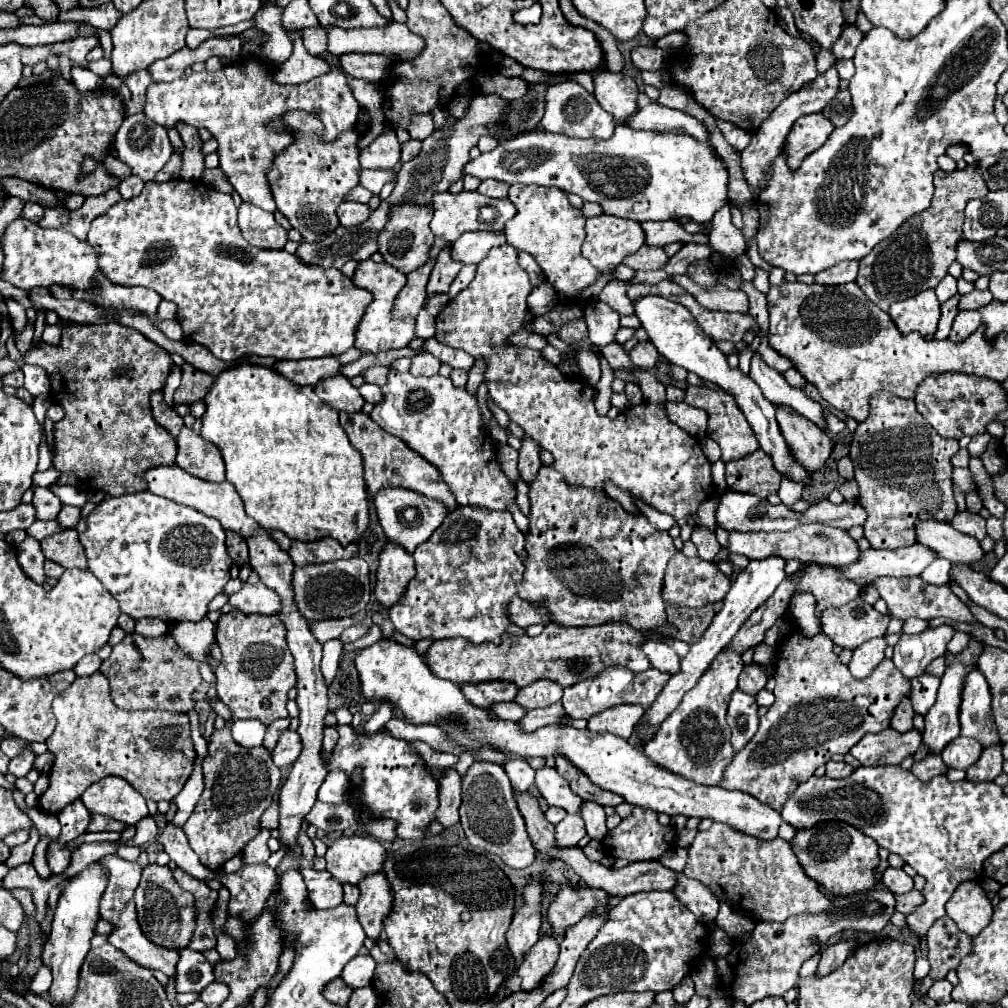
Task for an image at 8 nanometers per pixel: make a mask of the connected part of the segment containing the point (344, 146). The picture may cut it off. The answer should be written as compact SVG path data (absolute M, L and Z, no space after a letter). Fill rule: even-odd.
M292 112L292 116L288 116L284 122L288 128L298 128L300 136L296 144L284 148L284 152L276 156L268 172L270 188L278 210L290 220L292 228L302 234L302 240L320 242L338 228L336 208L344 194L358 186L356 176L360 172L360 164L356 142L360 136L356 136L356 130L352 130L332 144L322 142L320 136L316 136L316 132L320 132L320 120L316 120L316 116L308 116L308 112Z

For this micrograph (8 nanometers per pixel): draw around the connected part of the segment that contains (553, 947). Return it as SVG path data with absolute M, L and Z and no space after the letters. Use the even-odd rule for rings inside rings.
M542 936L532 946L532 952L528 952L518 972L518 976L522 978L524 992L532 992L544 984L544 980L556 966L558 954L560 954L560 946L558 946L558 940L552 936Z

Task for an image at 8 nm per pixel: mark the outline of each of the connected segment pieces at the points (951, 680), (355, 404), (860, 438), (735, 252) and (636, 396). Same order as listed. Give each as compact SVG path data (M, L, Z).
M970 640L968 648L962 652L962 654L956 654L956 660L954 664L944 672L942 676L942 682L940 682L940 688L938 688L938 698L936 698L936 704L928 710L928 714L924 716L924 734L922 734L922 742L928 746L930 754L940 754L944 750L944 746L948 742L952 742L954 738L958 738L960 734L960 726L958 726L958 708L960 708L960 688L962 688L962 680L966 676L968 670L972 670L976 666L976 660L978 660L978 654L982 650L982 642L978 640Z
M342 374L322 380L314 386L314 390L328 406L338 412L360 412L364 406L364 398L360 396L358 388L354 388L350 380Z
M876 392L870 400L870 416L858 424L854 436L852 436L852 442L850 442L850 460L854 462L854 478L858 482L858 488L860 488L860 496L858 496L858 502L860 506L866 510L868 518L864 522L864 536L868 538L868 542L872 544L872 548L886 548L886 550L896 550L896 548L902 548L902 546L908 546L908 544L914 544L916 542L916 522L920 520L940 520L940 522L950 522L958 508L956 508L956 500L952 496L952 456L960 450L958 446L958 440L954 438L942 438L936 430L932 430L924 416L916 410L916 404L914 400L904 400L904 398L898 398L894 396L892 392Z
M726 204L714 214L712 220L712 232L710 232L710 244L716 252L728 256L728 258L738 258L746 250L746 242L742 238L742 232L734 228L730 222L730 206Z
M634 382L626 383L626 390L624 390L624 394L628 396L628 400L632 402L632 405L642 404L642 402L644 402L642 390L640 390L638 384L634 384Z

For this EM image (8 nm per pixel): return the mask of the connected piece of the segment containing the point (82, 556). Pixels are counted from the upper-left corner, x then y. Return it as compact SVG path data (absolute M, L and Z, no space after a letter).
M62 530L54 536L44 538L40 544L46 560L52 560L62 568L82 568L82 570L88 568L86 552L78 540L76 530Z

